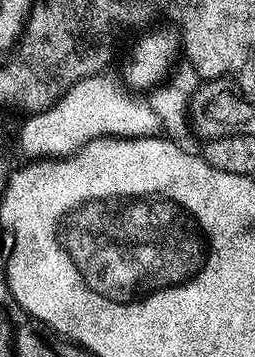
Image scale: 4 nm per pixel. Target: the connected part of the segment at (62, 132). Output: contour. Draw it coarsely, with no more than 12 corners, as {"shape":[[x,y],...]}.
{"shape":[[97,76],[27,115],[27,161],[159,131],[145,99]]}

